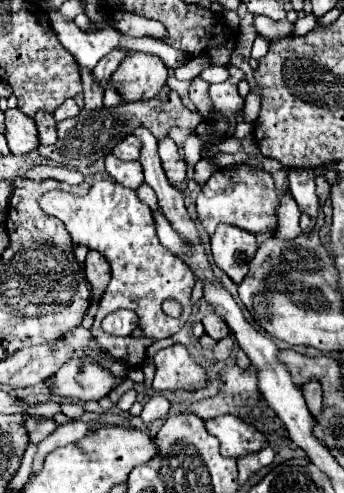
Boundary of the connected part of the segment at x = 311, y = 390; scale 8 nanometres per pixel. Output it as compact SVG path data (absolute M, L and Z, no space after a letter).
M310 382L310 386L306 386L302 390L304 398L306 398L306 404L312 412L312 416L318 416L320 414L320 406L322 406L322 390L320 390L320 384L318 382Z

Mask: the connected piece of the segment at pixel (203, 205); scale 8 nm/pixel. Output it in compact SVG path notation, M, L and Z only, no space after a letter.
M234 166L230 170L218 170L212 174L212 178L202 186L196 210L200 216L200 222L204 224L206 232L212 236L218 224L232 224L252 234L276 234L278 222L276 222L276 190L274 180L268 172L256 170L250 166Z

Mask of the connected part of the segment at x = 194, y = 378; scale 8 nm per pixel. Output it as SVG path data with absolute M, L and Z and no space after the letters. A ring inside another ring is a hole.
M174 344L154 356L156 376L152 388L158 392L198 390L206 384L204 368L190 356L186 346Z

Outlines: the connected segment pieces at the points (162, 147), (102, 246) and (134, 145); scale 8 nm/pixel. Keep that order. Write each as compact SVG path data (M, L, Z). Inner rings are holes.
M166 136L164 140L158 142L158 154L160 154L160 160L162 160L162 166L164 166L168 180L172 184L180 184L186 178L188 168L186 168L184 158L180 156L180 150L176 148L176 144L170 136Z
M98 180L82 198L62 190L48 190L40 198L39 205L45 213L60 218L68 226L68 232L76 246L92 244L108 258L111 280L104 292L104 298L99 301L98 314L92 325L92 336L112 358L128 364L128 368L140 368L140 364L144 364L146 360L146 348L160 338L174 336L180 330L180 324L184 326L190 318L190 294L196 282L192 270L178 256L166 252L166 248L160 244L148 204L138 200L136 190L120 186L118 182ZM166 298L174 298L184 306L180 318L170 318L164 314L162 302ZM118 308L132 308L138 314L138 327L142 330L140 338L131 335L116 337L102 332L102 318Z
M132 134L132 136L126 136L116 148L114 148L114 156L118 156L120 160L138 160L140 158L140 148L142 148L142 142Z

